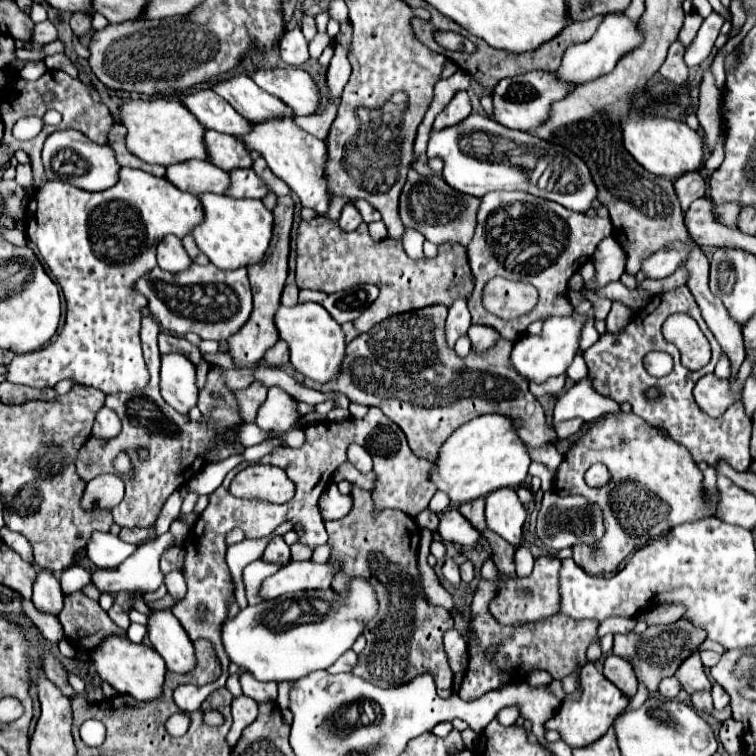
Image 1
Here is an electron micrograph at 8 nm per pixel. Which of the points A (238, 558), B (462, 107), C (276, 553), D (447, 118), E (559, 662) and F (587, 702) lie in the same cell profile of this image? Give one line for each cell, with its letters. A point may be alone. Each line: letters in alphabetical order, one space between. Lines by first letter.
A
B D
C
E
F

